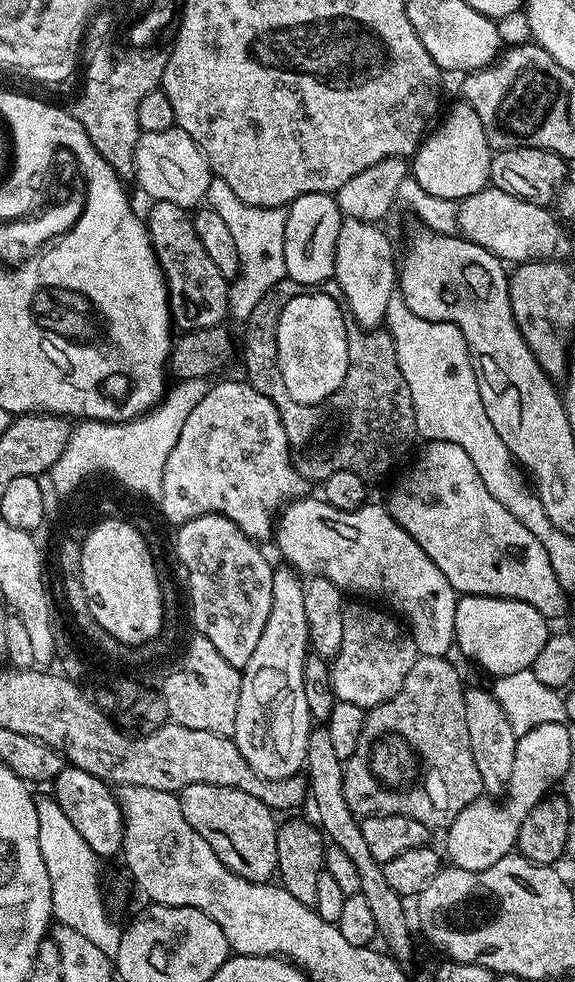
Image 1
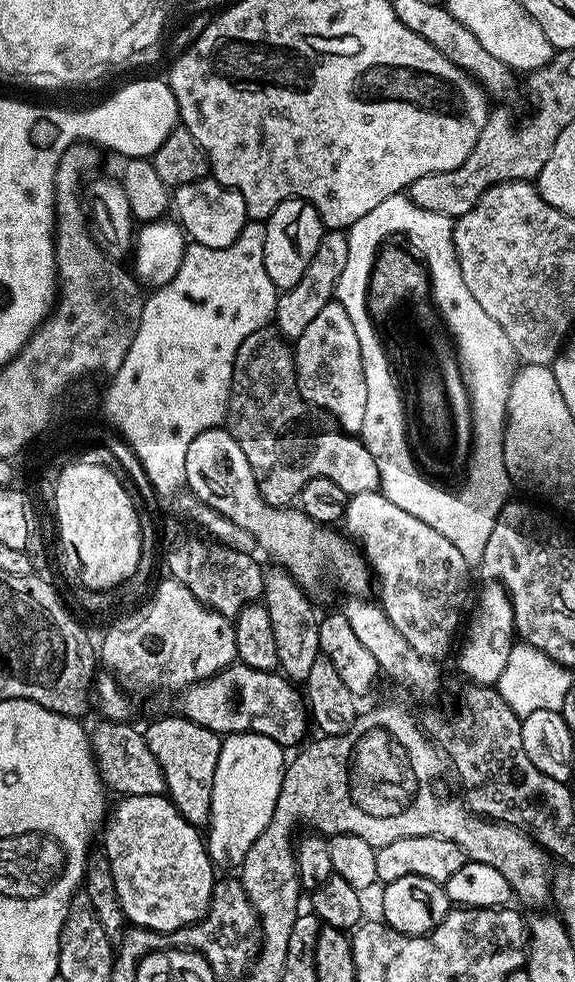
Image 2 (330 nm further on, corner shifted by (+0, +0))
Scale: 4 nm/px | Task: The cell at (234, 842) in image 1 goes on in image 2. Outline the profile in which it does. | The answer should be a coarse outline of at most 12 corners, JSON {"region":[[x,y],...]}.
{"region":[[173,714],[145,727],[168,799],[203,825],[221,733]]}

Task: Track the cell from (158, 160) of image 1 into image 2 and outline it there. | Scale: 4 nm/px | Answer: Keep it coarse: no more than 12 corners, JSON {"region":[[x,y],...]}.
{"region":[[211,178],[175,188],[187,239],[230,246],[249,223],[242,194]]}

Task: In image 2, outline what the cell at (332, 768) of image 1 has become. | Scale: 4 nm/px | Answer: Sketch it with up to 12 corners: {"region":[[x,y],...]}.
{"region":[[285,568],[264,574],[262,603],[279,671],[305,682],[321,658],[309,593]]}

